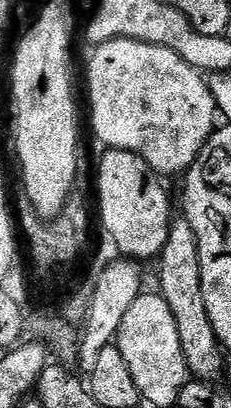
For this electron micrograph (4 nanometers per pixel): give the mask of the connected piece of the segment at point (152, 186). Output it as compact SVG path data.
M103 151L100 158L100 218L112 242L128 260L155 259L168 239L168 194L161 179L134 152Z

